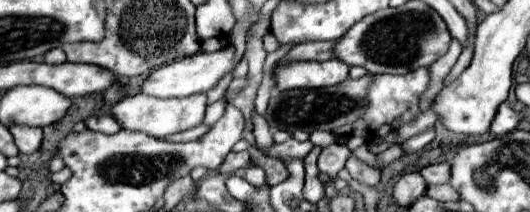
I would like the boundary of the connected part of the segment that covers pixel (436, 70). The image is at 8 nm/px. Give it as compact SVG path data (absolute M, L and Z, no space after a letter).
M453 39L451 45L449 45L449 51L447 51L443 57L439 57L439 59L429 67L429 71L431 71L431 85L429 85L429 89L427 89L427 91L423 93L423 97L421 97L421 111L425 111L425 109L431 105L433 97L441 91L443 79L447 77L447 73L451 71L451 67L457 63L457 59L459 59L459 55L461 55L461 49L463 49L463 45L461 45L457 39Z

